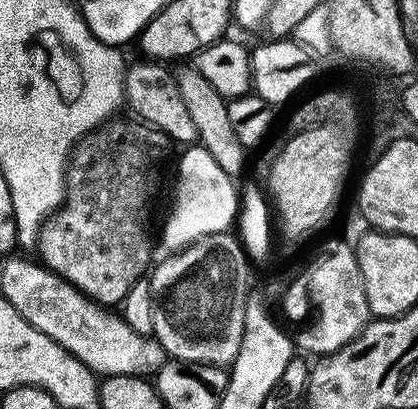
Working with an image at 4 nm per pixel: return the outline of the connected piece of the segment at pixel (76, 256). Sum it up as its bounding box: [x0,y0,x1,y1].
[37,118,173,306]

